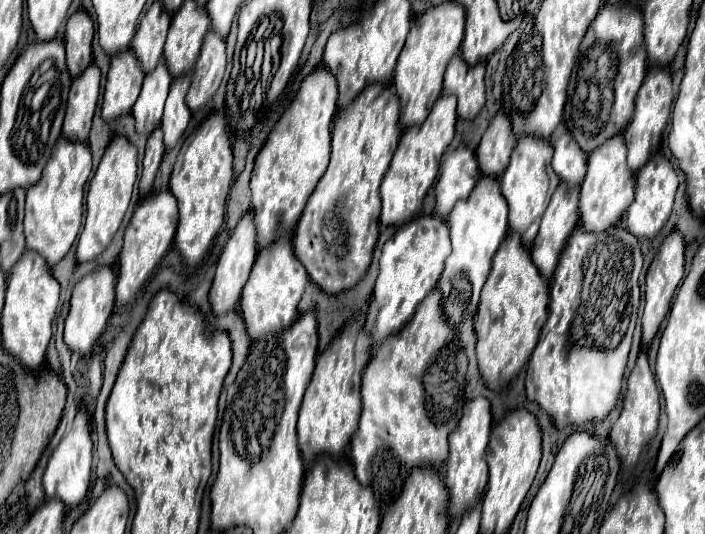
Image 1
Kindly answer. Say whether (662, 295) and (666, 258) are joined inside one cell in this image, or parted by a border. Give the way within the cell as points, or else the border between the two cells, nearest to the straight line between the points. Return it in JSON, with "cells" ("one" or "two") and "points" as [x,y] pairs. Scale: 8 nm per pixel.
{"cells":"one","points":[[669,286]]}

